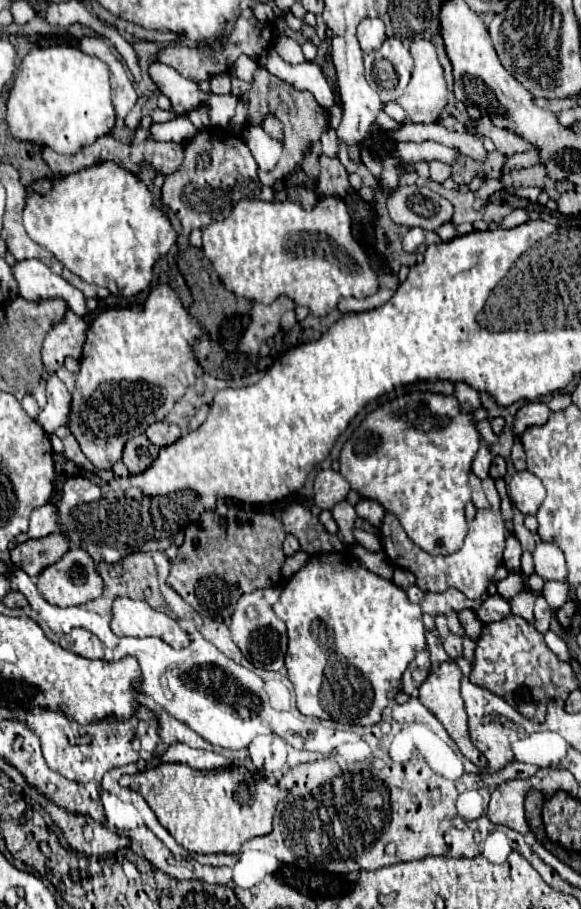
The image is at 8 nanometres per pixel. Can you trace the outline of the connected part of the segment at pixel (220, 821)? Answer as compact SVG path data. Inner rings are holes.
M162 763L144 773L124 777L126 787L136 789L158 821L190 853L238 853L240 845L252 837L272 831L272 817L278 801L288 791L266 783L246 767L228 767L202 773L180 763Z

